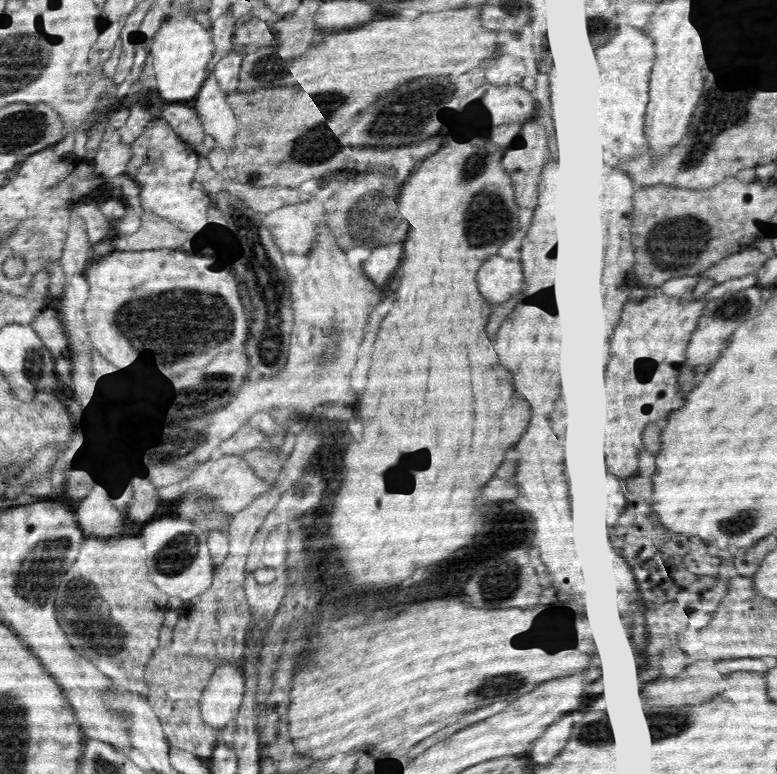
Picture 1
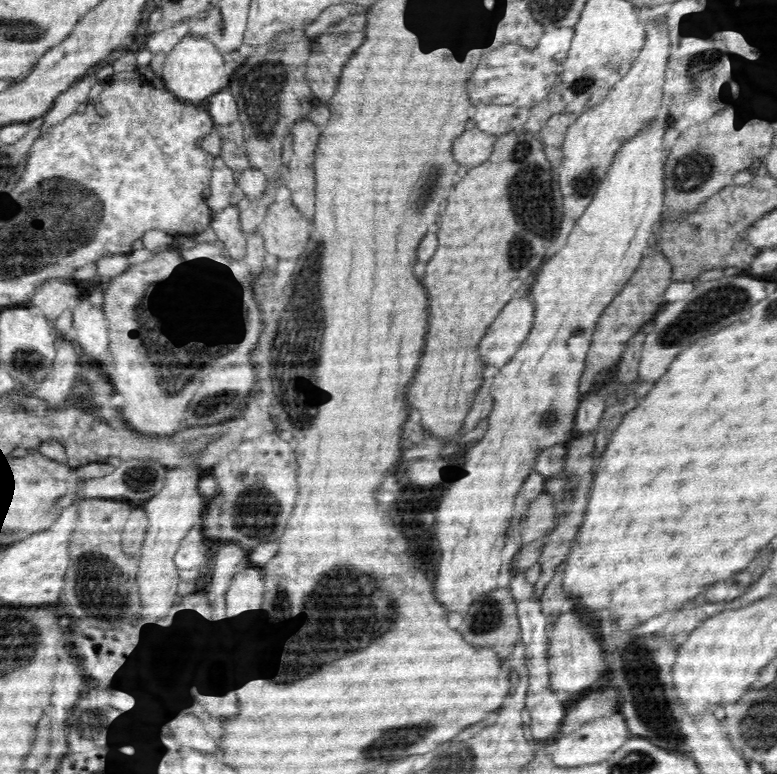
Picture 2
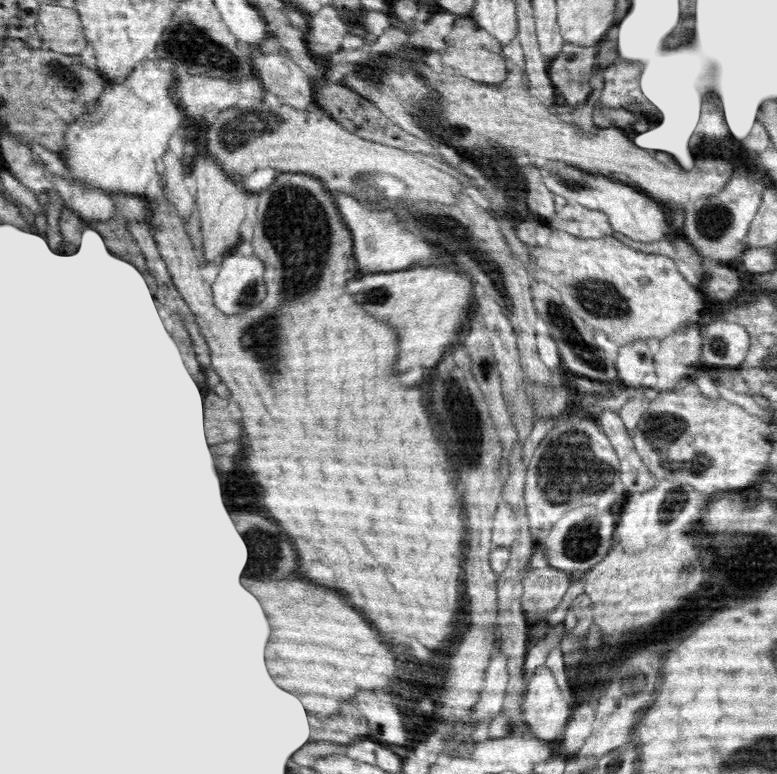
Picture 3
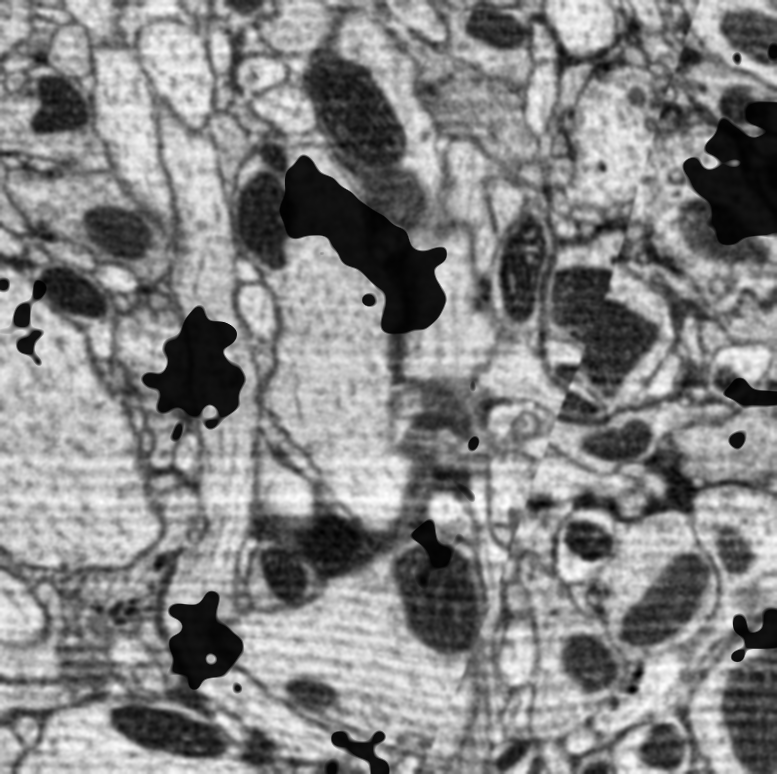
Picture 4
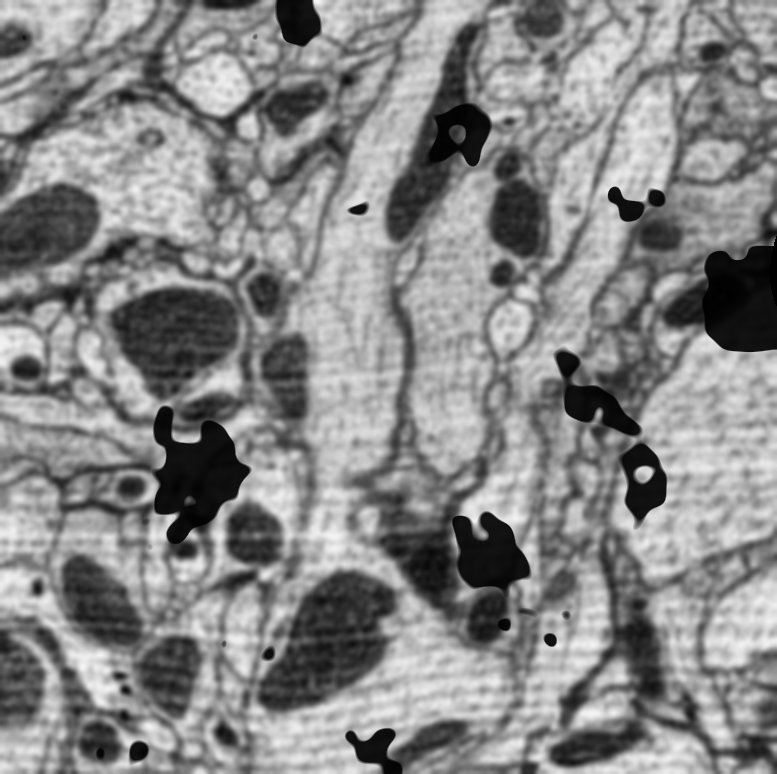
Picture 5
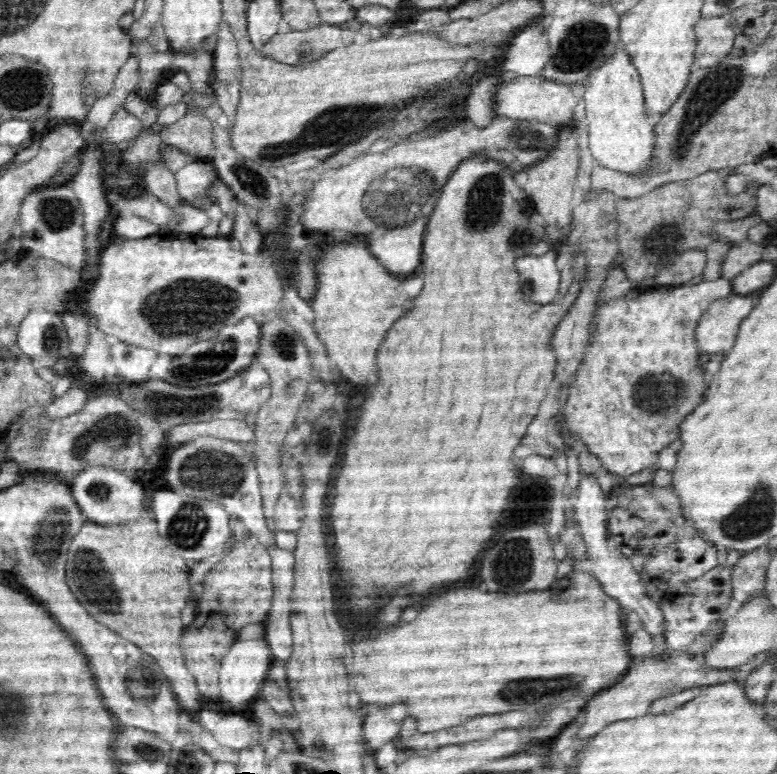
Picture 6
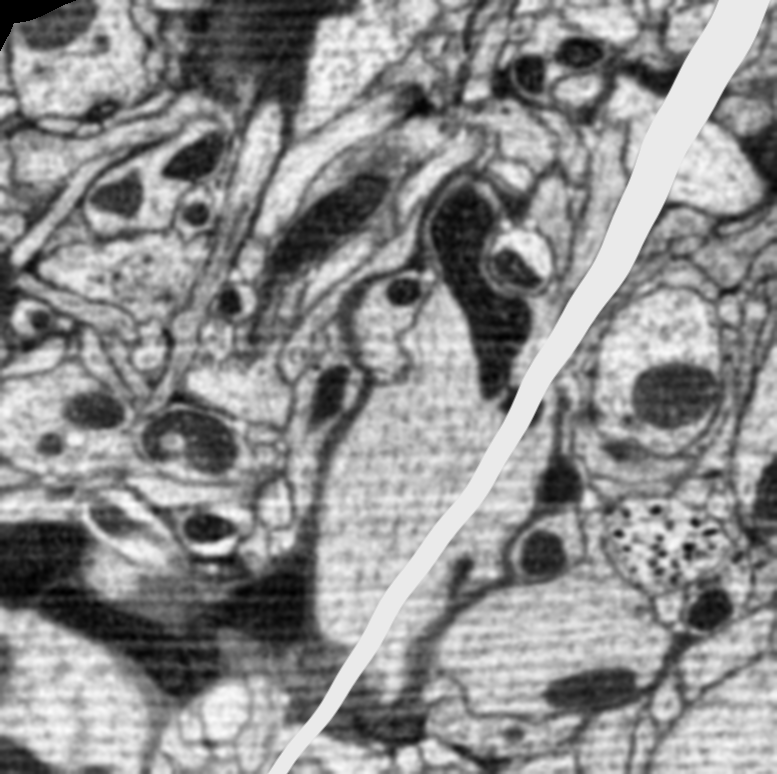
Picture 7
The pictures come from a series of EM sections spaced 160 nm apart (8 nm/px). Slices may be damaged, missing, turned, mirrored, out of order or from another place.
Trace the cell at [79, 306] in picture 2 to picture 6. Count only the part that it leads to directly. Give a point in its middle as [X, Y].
[133, 362]

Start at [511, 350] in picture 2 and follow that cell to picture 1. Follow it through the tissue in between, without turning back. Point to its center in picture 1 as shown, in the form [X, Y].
[501, 278]

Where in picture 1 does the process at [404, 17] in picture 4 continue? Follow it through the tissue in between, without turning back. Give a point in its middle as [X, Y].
[335, 14]

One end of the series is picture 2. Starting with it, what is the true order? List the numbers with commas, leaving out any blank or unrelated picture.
2, 5, 4, 1, 6, 3, 7

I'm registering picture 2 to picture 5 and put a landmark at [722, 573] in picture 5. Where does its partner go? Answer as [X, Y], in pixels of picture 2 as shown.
[708, 597]

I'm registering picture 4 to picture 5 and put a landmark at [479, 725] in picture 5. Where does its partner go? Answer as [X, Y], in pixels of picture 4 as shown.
[296, 693]

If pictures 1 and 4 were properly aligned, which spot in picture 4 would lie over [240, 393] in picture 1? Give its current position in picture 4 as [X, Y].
[545, 366]

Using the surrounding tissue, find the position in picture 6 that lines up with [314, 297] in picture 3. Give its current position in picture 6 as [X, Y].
[465, 289]

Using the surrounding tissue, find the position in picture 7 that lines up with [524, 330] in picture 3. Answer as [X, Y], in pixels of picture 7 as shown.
[252, 340]

